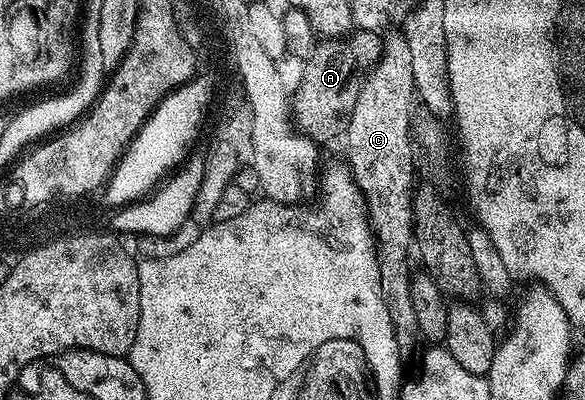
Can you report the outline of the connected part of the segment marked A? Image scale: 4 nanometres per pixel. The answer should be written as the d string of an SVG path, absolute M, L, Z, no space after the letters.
M371 29L353 30L346 38L321 40L311 55L305 58L298 91L292 95L290 113L295 128L317 143L343 136L358 99L361 76L376 64L382 49L381 36Z

